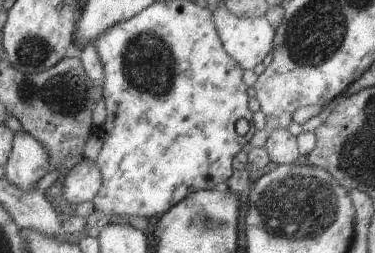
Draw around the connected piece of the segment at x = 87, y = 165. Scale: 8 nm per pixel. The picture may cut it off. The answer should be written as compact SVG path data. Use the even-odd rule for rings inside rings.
M88 158L75 163L61 183L61 197L77 205L86 201L91 202L95 193L101 188L101 175L97 165Z

